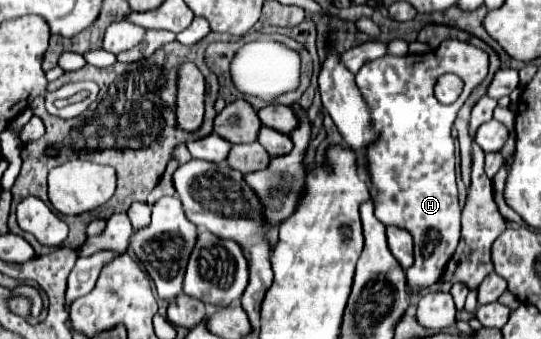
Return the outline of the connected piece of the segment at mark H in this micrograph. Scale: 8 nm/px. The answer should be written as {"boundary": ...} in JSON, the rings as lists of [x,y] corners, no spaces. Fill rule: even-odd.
{"boundary":[[[444,40],[438,46],[438,50],[430,54],[384,56],[384,58],[366,62],[356,74],[356,84],[370,108],[372,124],[376,124],[380,130],[380,136],[366,150],[368,176],[374,190],[374,216],[384,226],[400,226],[408,230],[414,238],[414,264],[412,268],[406,270],[410,298],[414,298],[416,288],[432,286],[440,278],[440,272],[444,272],[460,240],[462,208],[458,204],[458,190],[456,190],[455,140],[450,136],[450,130],[456,114],[468,98],[468,92],[472,92],[472,88],[476,88],[486,74],[488,74],[488,54],[460,40]],[[448,72],[460,76],[464,82],[462,94],[450,106],[440,104],[432,94],[436,80]]]}

